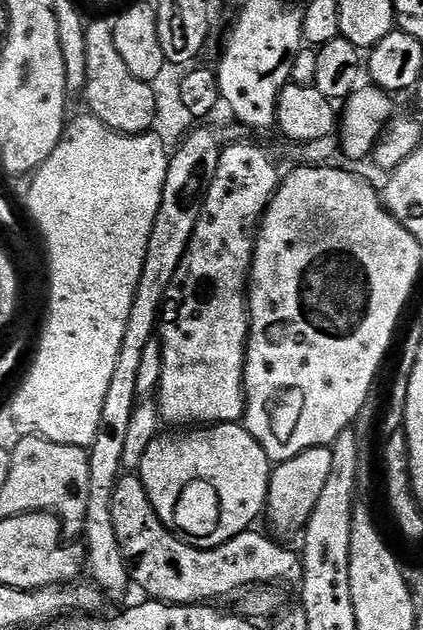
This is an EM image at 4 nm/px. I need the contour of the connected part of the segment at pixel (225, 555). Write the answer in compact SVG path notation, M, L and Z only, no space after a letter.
M122 475L111 499L111 519L115 523L115 535L123 551L125 566L129 569L129 579L134 586L145 592L152 600L168 601L171 605L199 605L217 603L220 597L229 597L232 593L240 594L254 587L277 587L280 581L285 585L300 586L303 579L303 563L296 548L288 549L280 545L272 536L264 537L261 533L246 531L235 535L227 543L214 549L200 549L181 540L173 530L168 529L159 519L140 476Z

